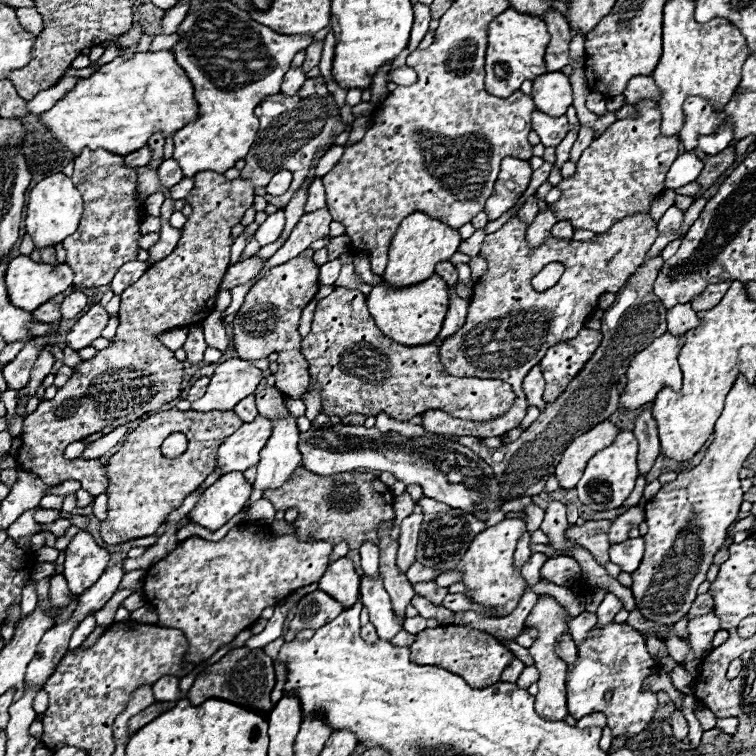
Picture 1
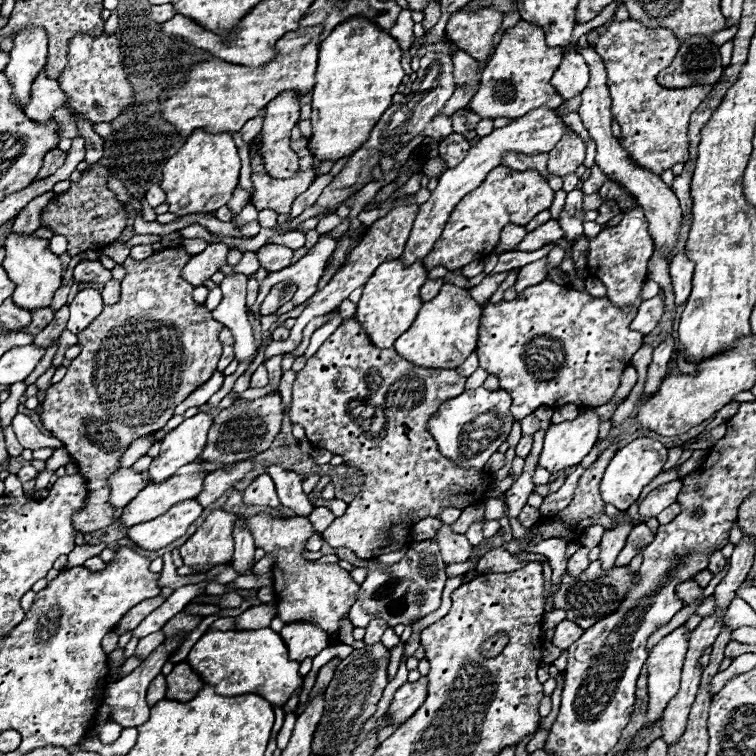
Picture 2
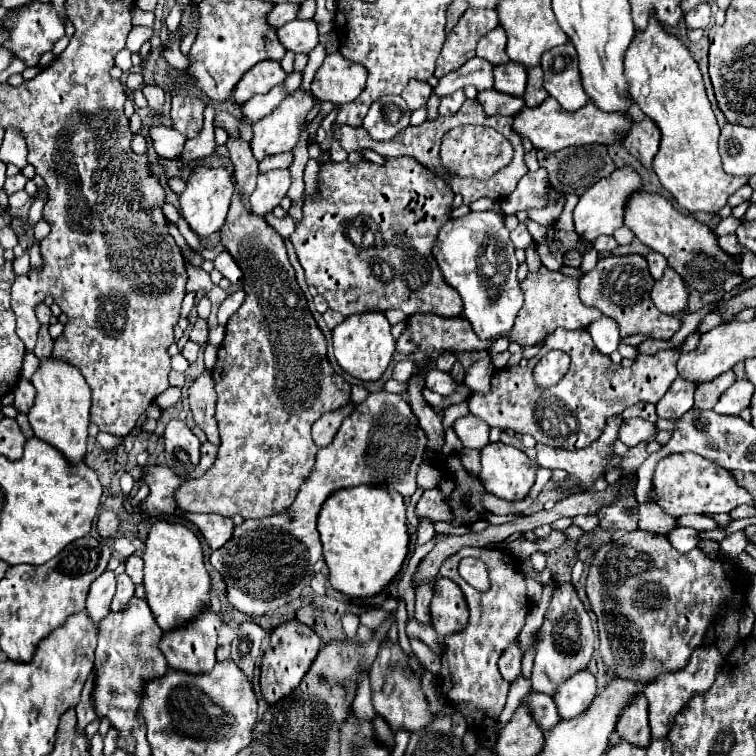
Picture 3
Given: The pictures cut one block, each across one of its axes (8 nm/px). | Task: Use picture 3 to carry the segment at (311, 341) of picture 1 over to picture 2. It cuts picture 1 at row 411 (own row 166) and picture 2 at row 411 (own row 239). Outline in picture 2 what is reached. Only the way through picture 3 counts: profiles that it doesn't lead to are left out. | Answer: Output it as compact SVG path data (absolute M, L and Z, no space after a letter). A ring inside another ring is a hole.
M352 316L344 320L336 332L320 346L320 350L306 360L306 366L296 374L292 384L292 408L290 420L302 424L306 436L314 448L324 448L332 454L344 456L348 466L356 466L366 474L358 498L348 504L344 516L336 518L324 532L322 538L334 548L348 548L358 558L370 560L388 552L396 552L408 546L410 534L410 512L418 512L420 518L438 516L442 508L452 506L464 510L480 502L486 494L486 488L492 484L492 476L482 470L464 470L452 464L438 452L432 434L428 432L428 420L436 414L438 406L464 392L464 376L458 376L456 370L436 370L422 368L406 358L402 358L394 348L376 348L362 324ZM342 368L352 368L358 372L358 384L352 390L342 390L338 386L338 376ZM374 408L374 416L364 418L364 410Z

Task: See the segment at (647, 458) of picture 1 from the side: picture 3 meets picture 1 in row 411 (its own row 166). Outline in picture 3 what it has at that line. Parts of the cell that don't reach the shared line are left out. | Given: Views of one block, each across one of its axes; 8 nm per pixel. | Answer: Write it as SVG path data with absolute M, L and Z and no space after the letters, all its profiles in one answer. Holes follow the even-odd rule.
M648 116L642 122L636 122L630 130L630 134L624 138L622 146L636 156L644 168L652 168L652 160L656 152L660 150L660 128L656 128L654 120L648 120Z

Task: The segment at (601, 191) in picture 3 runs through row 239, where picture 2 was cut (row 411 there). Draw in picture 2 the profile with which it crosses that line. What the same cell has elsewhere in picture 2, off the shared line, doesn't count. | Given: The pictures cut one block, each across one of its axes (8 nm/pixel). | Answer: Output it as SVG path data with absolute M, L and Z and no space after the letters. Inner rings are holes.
M588 406L574 420L550 424L538 464L552 474L580 464L598 440L600 422L596 408Z

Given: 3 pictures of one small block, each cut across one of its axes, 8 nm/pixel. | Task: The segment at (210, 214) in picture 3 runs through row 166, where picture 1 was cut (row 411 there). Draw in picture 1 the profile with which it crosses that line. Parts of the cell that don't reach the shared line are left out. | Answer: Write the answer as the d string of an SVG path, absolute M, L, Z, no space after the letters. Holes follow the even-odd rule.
M230 358L218 364L214 376L210 378L206 394L192 402L192 410L210 412L210 410L232 410L242 398L256 392L256 386L262 380L262 370L254 368L248 360Z

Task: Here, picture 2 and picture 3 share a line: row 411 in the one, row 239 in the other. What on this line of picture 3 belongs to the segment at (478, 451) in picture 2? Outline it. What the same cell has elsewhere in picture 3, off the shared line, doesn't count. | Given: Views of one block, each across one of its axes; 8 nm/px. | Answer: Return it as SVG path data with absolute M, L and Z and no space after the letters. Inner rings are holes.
M470 212L462 218L452 218L438 234L434 246L434 258L446 278L464 300L464 318L472 322L474 332L480 338L496 338L508 332L522 308L524 294L516 278L518 262L514 256L514 244L508 238L504 216L494 212ZM480 272L494 272L484 276Z

